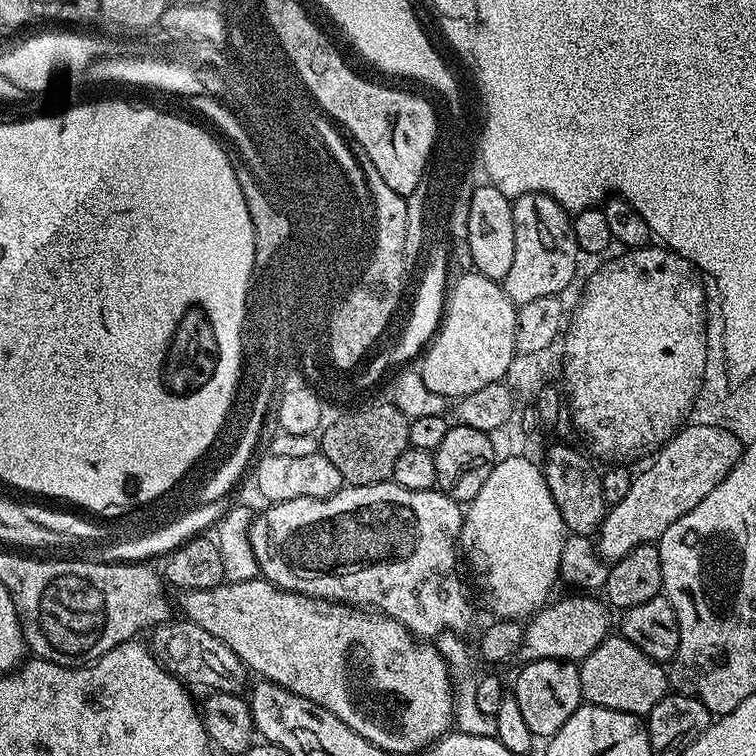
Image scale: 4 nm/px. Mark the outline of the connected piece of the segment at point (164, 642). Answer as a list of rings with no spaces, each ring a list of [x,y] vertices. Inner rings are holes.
[[[173,618],[168,623],[151,629],[151,636],[150,647],[153,656],[163,664],[165,670],[171,672],[177,680],[185,685],[197,684],[198,687],[204,688],[203,690],[213,692],[240,694],[245,691],[246,685],[249,683],[249,669],[238,658],[238,654],[234,654],[234,650],[230,650],[230,646],[226,646],[226,642],[222,642],[214,634],[202,630],[202,626],[191,624],[186,618]]]

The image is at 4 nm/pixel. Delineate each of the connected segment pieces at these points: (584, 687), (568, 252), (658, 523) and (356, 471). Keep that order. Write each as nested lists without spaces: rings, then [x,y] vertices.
[[[619,634],[604,639],[590,655],[579,661],[578,667],[581,697],[589,704],[610,710],[629,712],[644,718],[670,692],[670,676],[665,665],[642,654],[634,642]]]
[[[543,192],[523,194],[519,203],[514,205],[513,214],[514,262],[510,266],[510,274],[506,274],[506,278],[502,281],[505,294],[517,306],[526,302],[534,302],[534,298],[560,296],[563,293],[563,288],[576,276],[578,249],[572,229],[573,217],[560,205],[559,200],[555,200],[552,196],[547,196]]]
[[[718,426],[682,428],[651,457],[647,468],[627,485],[628,493],[609,507],[594,543],[605,562],[622,559],[643,544],[656,544],[682,514],[694,510],[738,462],[742,442],[733,432]]]
[[[395,403],[372,404],[369,408],[348,412],[345,416],[338,417],[328,429],[325,427],[318,436],[319,451],[330,458],[330,462],[334,462],[345,485],[382,484],[391,481],[398,457],[402,455],[402,450],[410,446],[409,423],[408,417],[396,408]]]

